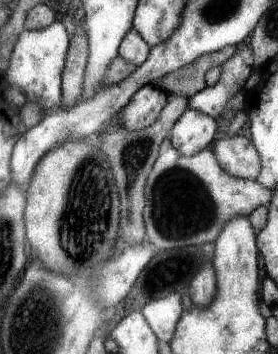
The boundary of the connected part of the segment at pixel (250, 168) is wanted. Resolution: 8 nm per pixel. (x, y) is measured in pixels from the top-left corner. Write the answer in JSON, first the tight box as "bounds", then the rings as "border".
{"bounds":[210,134,261,181],"border":[[[221,134],[210,150],[221,167],[235,178],[255,181],[261,172],[261,156],[252,140],[240,134]]]}

